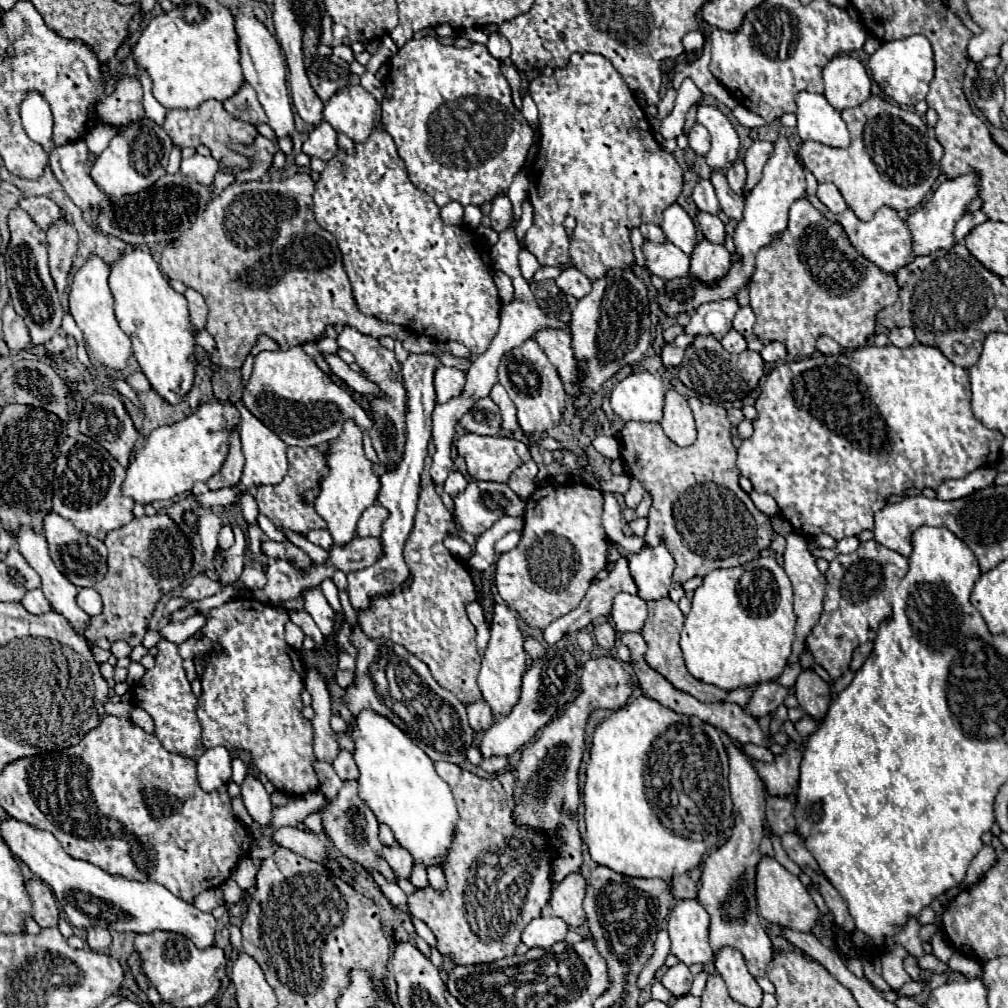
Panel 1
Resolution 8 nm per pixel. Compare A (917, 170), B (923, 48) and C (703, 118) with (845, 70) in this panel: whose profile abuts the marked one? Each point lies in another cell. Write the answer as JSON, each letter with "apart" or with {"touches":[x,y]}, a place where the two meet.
{"A":{"touches":[858,104]},"B":{"touches":[870,76]},"C":"apart"}

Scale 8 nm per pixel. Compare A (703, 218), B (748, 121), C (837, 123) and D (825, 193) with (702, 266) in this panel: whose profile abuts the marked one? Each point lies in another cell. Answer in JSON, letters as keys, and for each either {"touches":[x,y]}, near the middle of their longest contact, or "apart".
{"A":{"touches":[713,241]},"B":"apart","C":"apart","D":"apart"}

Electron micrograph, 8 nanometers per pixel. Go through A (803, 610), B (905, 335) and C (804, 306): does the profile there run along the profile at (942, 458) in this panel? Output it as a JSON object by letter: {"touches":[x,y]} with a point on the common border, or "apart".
{"A":{"touches":[799,533]},"B":{"touches":[902,347]},"C":{"touches":[858,347]}}

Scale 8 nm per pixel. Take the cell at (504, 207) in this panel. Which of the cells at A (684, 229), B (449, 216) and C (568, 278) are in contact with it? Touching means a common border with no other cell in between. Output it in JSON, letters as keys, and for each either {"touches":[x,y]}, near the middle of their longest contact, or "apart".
{"A":"apart","B":"apart","C":"apart"}

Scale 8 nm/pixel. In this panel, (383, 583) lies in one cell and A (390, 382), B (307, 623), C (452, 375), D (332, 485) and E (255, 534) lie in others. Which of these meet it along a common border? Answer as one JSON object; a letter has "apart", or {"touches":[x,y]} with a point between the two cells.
{"A":{"touches":[406,421]},"B":"apart","C":{"touches":[433,384]},"D":{"touches":[379,487]},"E":"apart"}

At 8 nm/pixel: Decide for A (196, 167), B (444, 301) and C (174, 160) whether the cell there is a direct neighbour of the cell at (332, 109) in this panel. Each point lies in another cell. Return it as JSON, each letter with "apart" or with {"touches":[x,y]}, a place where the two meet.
{"A":"apart","B":{"touches":[366,138]},"C":"apart"}

